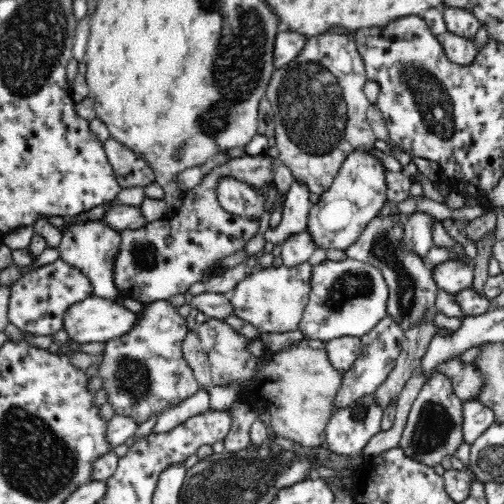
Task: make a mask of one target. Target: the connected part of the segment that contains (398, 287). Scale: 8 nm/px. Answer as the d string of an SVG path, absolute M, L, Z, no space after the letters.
M376 215L356 244L352 244L346 253L349 258L374 266L381 271L388 286L389 298L387 315L396 321L402 331L421 325L428 315L434 315L437 291L433 280L433 272L424 265L423 258L406 253L402 242L403 227L396 226L392 216Z

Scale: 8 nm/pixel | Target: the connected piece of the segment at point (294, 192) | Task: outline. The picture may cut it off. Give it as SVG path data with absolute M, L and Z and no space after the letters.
M295 181L283 203L282 222L274 228L267 230L266 241L282 246L290 236L302 234L307 230L307 218L310 214L310 191L306 185Z

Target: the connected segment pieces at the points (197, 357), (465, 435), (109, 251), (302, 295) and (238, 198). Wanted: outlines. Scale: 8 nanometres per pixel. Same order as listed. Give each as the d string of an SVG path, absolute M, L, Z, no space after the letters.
M192 330L188 331L186 338L182 341L182 350L184 359L189 368L193 371L193 376L200 385L202 391L209 392L215 387L212 379L211 365L208 359L208 353L201 345L200 337Z
M465 401L462 406L462 439L471 445L494 423L494 413L480 401Z
M100 219L96 222L86 222L86 224L78 224L68 228L62 234L62 243L59 246L60 257L64 263L74 266L82 271L92 286L93 296L104 299L114 299L120 294L116 287L115 267L116 256L120 252L120 244L122 244L122 236L107 228Z
M304 262L296 268L266 268L246 276L230 293L237 318L254 324L260 334L299 330L304 310L309 302L313 266Z
M233 176L222 177L215 186L216 206L230 215L260 218L276 198L276 186L273 183L261 191Z

